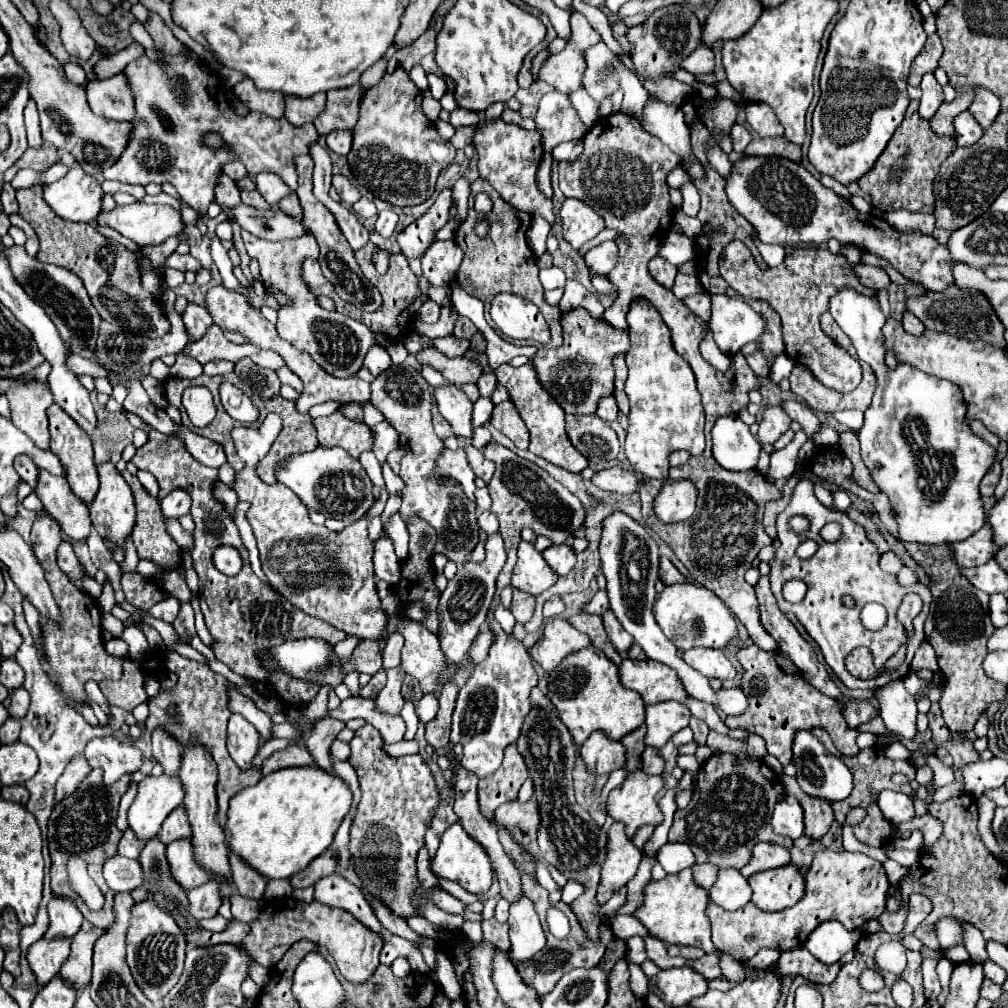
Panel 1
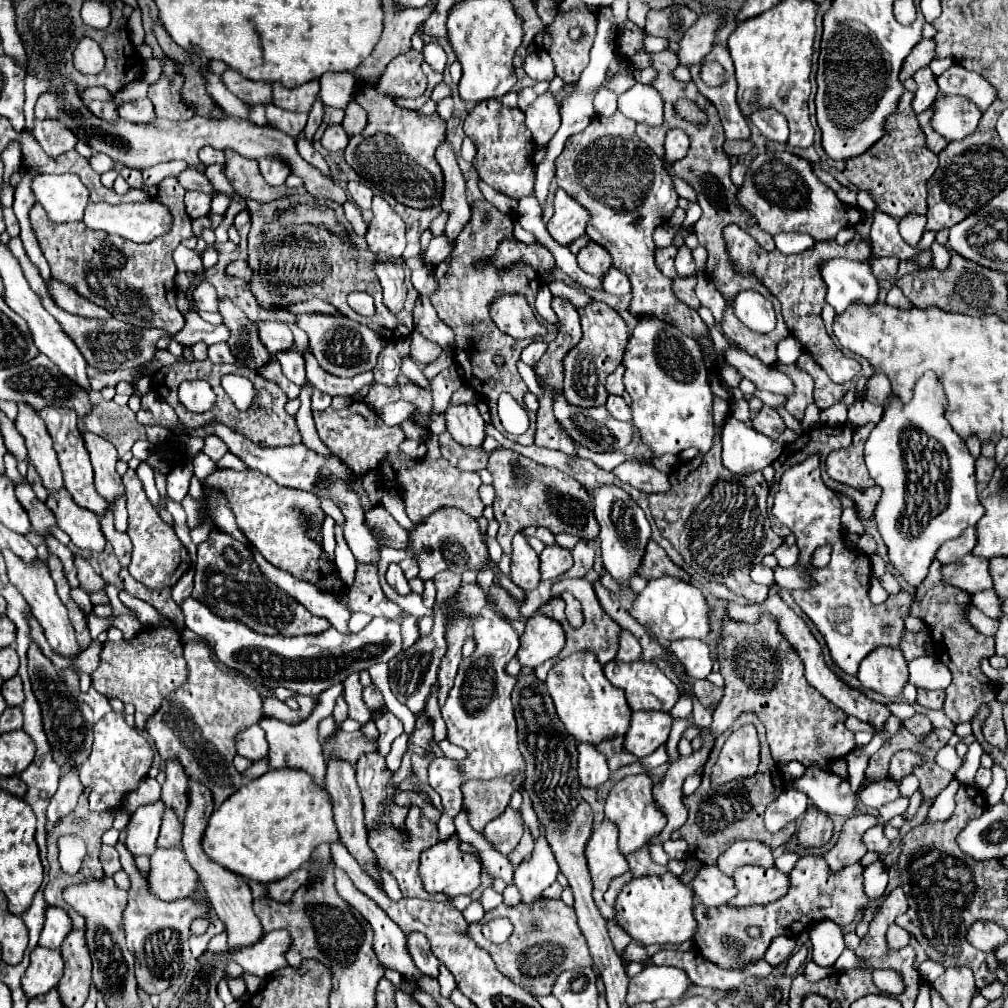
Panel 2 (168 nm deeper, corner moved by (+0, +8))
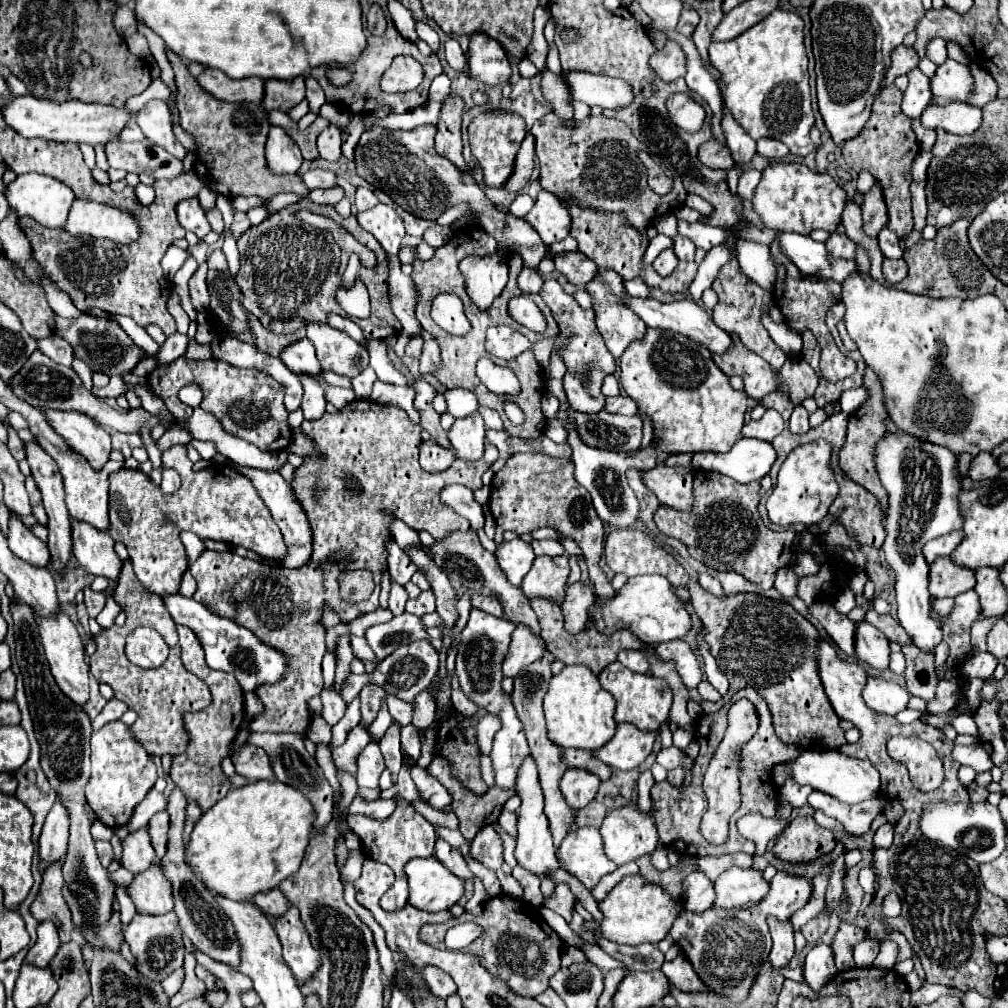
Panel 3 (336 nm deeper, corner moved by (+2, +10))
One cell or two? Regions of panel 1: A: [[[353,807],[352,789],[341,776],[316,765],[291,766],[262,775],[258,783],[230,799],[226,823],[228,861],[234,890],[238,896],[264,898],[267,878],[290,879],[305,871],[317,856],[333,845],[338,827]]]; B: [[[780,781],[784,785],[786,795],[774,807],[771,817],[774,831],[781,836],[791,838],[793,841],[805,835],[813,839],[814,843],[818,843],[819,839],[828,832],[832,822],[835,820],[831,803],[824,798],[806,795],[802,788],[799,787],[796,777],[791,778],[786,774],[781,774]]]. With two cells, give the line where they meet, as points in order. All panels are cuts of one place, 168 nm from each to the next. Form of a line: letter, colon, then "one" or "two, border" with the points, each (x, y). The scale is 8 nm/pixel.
A: two, border (229, 851), (235, 852), (265, 879)
B: two, border (786, 795), (791, 795), (802, 808), (804, 834)

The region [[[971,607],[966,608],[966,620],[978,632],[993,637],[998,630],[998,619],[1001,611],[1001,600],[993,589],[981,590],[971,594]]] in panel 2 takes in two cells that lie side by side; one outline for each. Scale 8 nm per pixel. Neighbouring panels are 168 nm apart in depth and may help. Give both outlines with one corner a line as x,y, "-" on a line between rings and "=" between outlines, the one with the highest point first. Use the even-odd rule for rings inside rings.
992,588
971,594
970,602
973,607
976,607
986,617
997,620
1000,618
1001,600
998,598
998,595
995,595
=
971,606
966,608
965,617
973,628
976,628
978,632
986,636
993,637
994,633
998,630
999,621
986,617
986,615
983,615
976,607

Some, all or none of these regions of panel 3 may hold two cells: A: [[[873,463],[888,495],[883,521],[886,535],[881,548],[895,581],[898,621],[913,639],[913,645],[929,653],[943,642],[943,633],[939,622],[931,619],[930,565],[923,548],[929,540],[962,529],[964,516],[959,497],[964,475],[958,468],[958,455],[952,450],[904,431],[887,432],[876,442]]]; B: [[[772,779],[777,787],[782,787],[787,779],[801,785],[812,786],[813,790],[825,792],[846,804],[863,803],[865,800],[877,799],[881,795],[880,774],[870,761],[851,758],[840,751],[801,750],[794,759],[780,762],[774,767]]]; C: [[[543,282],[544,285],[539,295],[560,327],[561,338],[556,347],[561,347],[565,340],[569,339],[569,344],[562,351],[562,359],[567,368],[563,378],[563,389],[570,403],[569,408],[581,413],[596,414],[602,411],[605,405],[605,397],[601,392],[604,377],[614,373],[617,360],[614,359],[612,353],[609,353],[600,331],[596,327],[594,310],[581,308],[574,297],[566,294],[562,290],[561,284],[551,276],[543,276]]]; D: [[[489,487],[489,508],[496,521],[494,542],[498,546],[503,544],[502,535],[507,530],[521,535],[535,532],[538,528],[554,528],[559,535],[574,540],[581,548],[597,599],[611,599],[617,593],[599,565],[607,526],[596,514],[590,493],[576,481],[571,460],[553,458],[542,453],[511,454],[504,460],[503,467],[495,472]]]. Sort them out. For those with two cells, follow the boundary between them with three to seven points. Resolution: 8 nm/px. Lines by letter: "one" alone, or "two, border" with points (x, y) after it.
A: one
B: one
C: one
D: one

